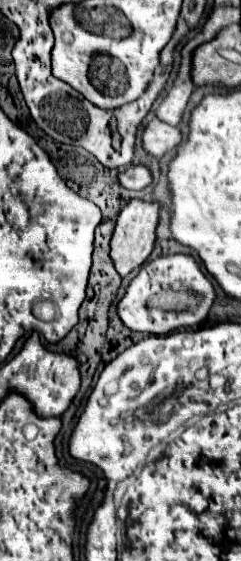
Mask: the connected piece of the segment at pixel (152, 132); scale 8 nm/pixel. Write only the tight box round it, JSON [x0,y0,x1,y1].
[142,119,182,157]

